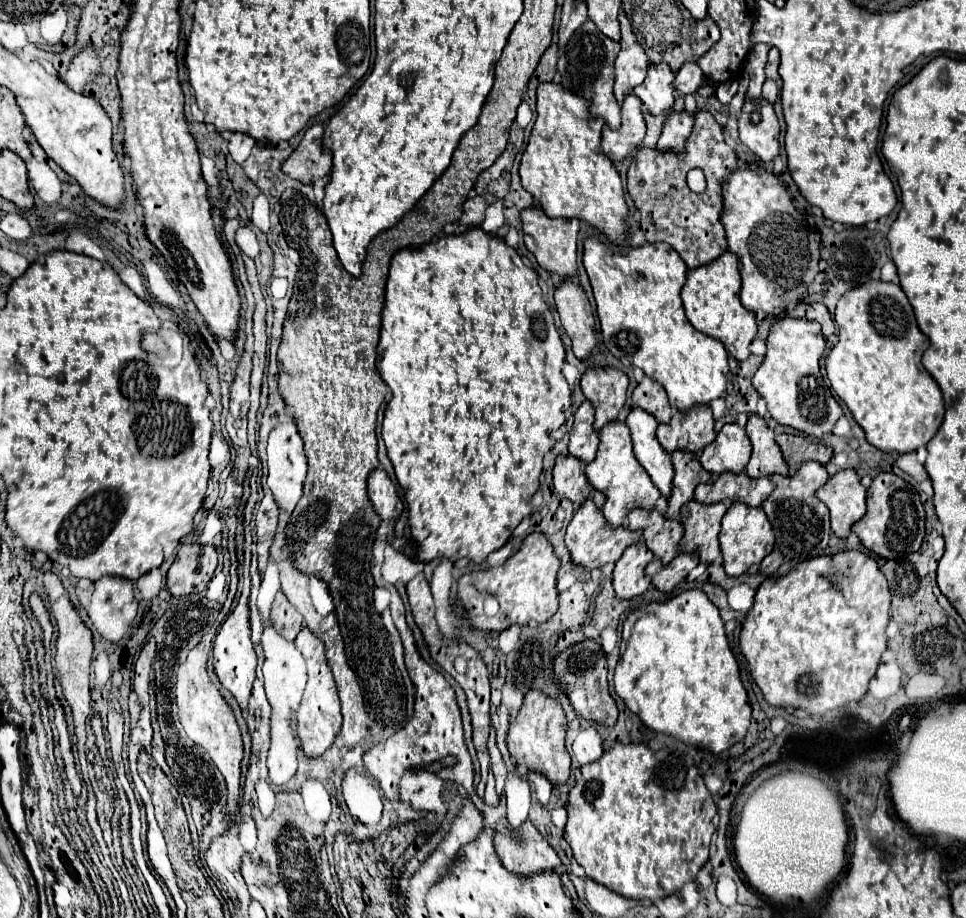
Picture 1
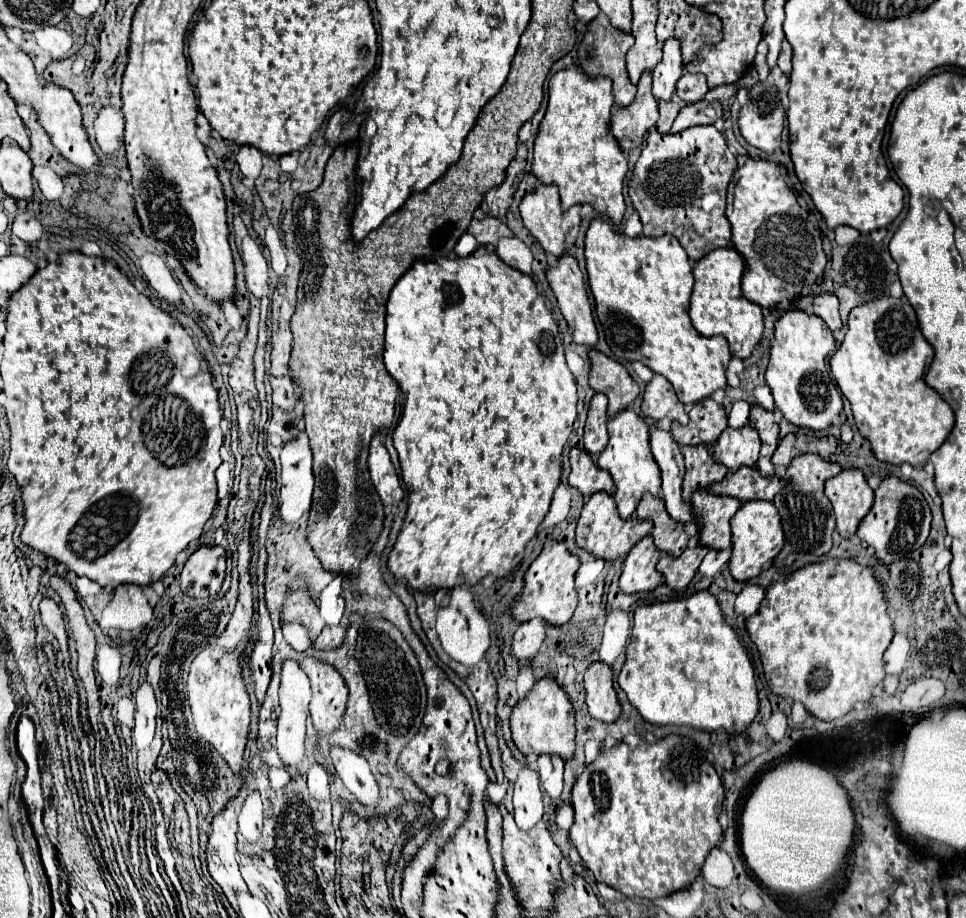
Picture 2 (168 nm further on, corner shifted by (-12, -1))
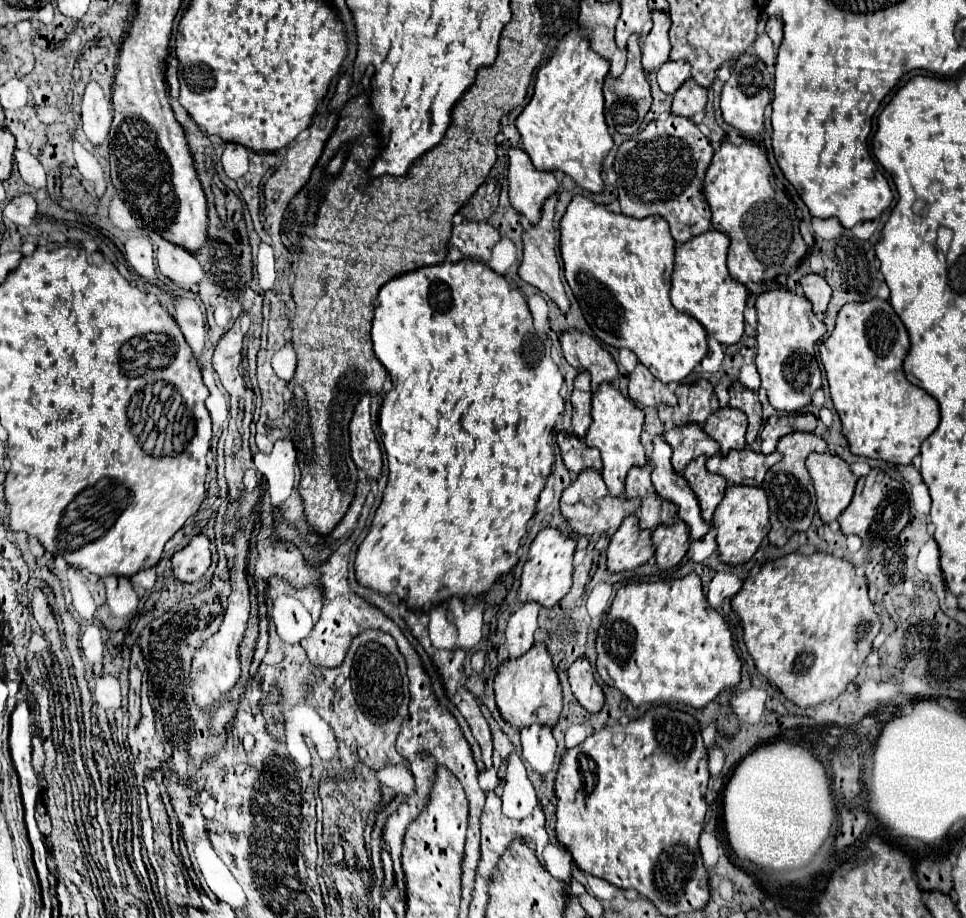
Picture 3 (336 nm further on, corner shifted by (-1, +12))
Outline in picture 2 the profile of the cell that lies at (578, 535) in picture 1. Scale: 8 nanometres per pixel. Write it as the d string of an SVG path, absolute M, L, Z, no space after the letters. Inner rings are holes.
M600 491L600 493L594 493L582 507L582 513L580 513L580 519L578 519L578 527L576 527L576 545L580 549L586 549L588 553L594 553L596 557L600 559L618 559L622 555L628 555L628 551L642 539L650 533L652 529L652 521L650 519L638 519L636 515L632 515L630 519L620 519L618 515L618 509L616 509L616 503L614 503L614 497Z

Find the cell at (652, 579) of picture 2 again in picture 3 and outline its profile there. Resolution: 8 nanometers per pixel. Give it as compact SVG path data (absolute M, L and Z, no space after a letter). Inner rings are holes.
M627 516L619 530L613 534L607 548L607 570L611 574L635 570L653 556L651 532L639 528L639 518Z

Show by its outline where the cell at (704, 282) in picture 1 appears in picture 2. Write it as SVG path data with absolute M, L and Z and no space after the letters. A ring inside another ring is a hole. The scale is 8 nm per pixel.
M734 247L714 249L702 259L696 261L692 273L694 273L694 291L690 297L690 309L688 315L692 319L694 329L702 335L724 335L728 339L730 351L734 357L746 359L758 345L762 331L764 331L764 319L762 309L744 299L740 291L740 279L744 271L744 259Z

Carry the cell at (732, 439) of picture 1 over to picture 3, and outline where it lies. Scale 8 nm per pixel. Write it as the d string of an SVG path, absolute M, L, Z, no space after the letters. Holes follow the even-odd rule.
M721 408L709 416L703 430L719 442L721 456L725 456L729 450L745 448L747 416L737 408Z

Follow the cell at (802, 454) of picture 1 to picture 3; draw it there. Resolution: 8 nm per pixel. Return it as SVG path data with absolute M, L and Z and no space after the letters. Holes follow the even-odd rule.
M811 412L771 416L761 430L761 452L771 454L779 438L791 432L815 432L815 428L817 428L817 418Z

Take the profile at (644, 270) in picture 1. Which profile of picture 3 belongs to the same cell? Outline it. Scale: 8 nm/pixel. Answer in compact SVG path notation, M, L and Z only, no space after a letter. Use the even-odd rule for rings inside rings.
M575 196L561 220L561 258L565 264L565 278L595 336L609 346L633 350L639 362L663 384L681 384L707 356L709 344L703 324L693 316L679 312L669 298L675 240L669 232L669 224L661 216L637 220L623 214L611 214L605 206L595 204L585 196Z

